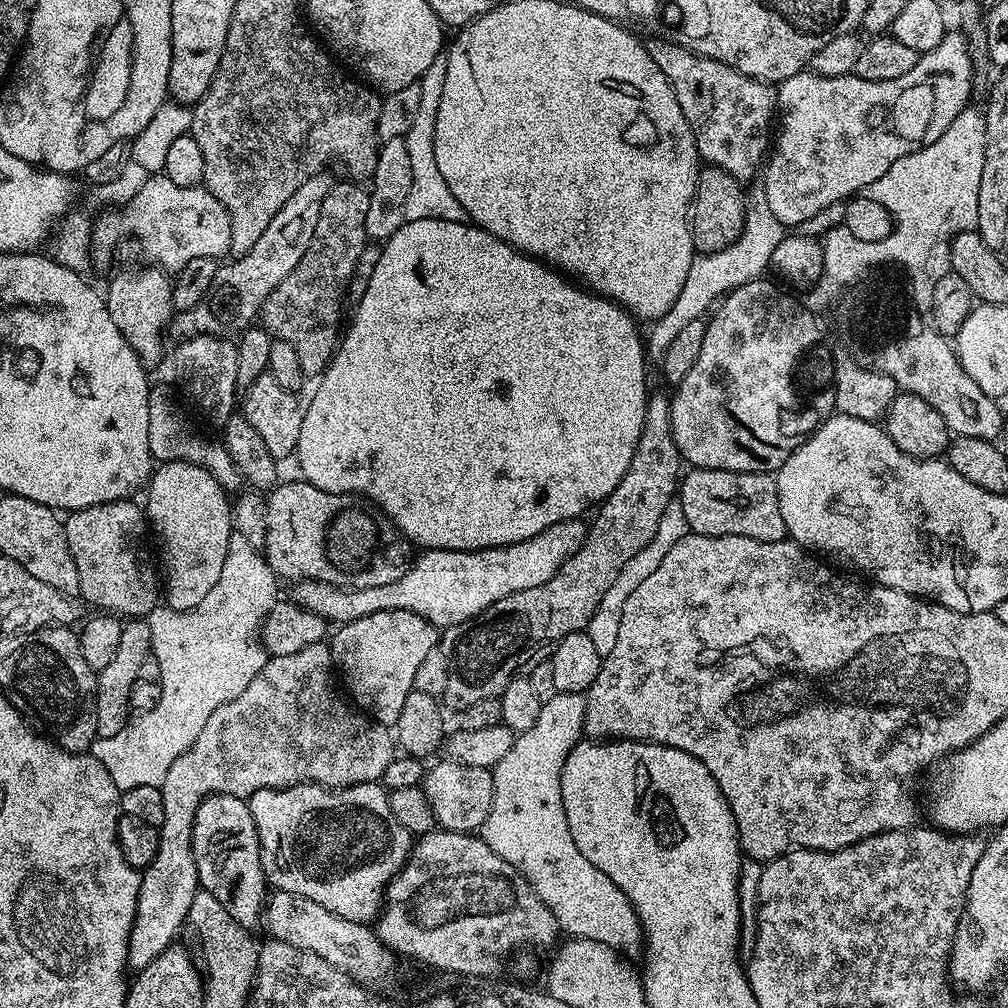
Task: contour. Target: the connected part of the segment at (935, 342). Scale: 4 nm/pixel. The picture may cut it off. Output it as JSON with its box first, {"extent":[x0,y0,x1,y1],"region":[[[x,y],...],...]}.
{"extent":[894,319,1004,441],"region":[[[923,319],[912,322],[900,333],[901,336],[896,340],[894,369],[897,389],[918,394],[922,402],[930,402],[930,406],[942,414],[942,422],[946,422],[953,437],[995,441],[996,435],[1004,428],[1004,416],[999,408],[1001,405],[979,389],[978,384],[963,370],[953,345]]]}

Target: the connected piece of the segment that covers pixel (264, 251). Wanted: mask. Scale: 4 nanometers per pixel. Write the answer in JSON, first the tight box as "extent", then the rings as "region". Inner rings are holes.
{"extent":[170,171,334,338],"region":[[[322,171],[316,176],[308,177],[306,182],[303,182],[302,186],[298,186],[298,190],[287,199],[286,204],[277,212],[277,216],[270,219],[270,226],[262,230],[262,238],[258,238],[258,242],[254,242],[254,246],[250,246],[250,250],[232,258],[236,260],[229,259],[224,262],[229,262],[229,264],[221,263],[217,267],[214,282],[210,286],[206,299],[198,302],[198,306],[194,306],[190,312],[176,312],[173,315],[170,325],[171,335],[176,335],[176,338],[189,336],[236,338],[247,328],[253,327],[255,320],[252,319],[255,316],[257,319],[261,315],[268,295],[284,281],[286,274],[290,274],[290,270],[294,270],[294,266],[298,266],[298,262],[302,262],[306,250],[310,250],[314,230],[318,230],[318,222],[322,218],[322,202],[326,202],[326,194],[330,194],[330,190],[334,187],[334,180],[331,180],[328,175],[327,171]]]}

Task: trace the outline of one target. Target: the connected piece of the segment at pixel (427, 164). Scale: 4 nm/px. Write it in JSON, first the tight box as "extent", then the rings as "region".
{"extent":[406,54,468,222],"region":[[[441,54],[430,62],[430,70],[422,74],[420,79],[420,98],[418,115],[414,118],[414,126],[410,126],[406,142],[406,154],[410,154],[410,190],[406,194],[406,221],[422,218],[438,218],[446,222],[465,222],[468,220],[466,210],[462,210],[462,202],[454,198],[450,186],[446,186],[442,173],[438,171],[438,162],[434,158],[434,122],[438,118],[438,102],[442,102],[442,85],[446,82],[446,55]]]}

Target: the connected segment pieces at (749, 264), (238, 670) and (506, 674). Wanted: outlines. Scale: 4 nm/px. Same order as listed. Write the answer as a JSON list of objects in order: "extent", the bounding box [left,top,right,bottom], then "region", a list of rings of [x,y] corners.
[{"extent":[646,186,786,366],"region":[[[756,186],[756,189],[751,189],[751,192],[748,196],[748,205],[745,211],[745,218],[744,218],[744,224],[743,224],[743,230],[742,234],[739,235],[738,239],[734,241],[730,246],[726,247],[725,250],[722,251],[716,251],[716,252],[710,252],[710,253],[699,253],[695,259],[692,261],[692,265],[690,266],[690,274],[686,274],[686,282],[682,282],[682,290],[678,294],[678,298],[674,298],[674,306],[670,306],[670,310],[666,310],[666,314],[662,314],[659,316],[658,319],[651,321],[650,327],[652,328],[649,330],[649,332],[646,332],[646,360],[649,365],[656,364],[656,366],[663,365],[664,359],[666,358],[666,350],[668,347],[670,347],[670,342],[673,340],[673,338],[676,337],[676,335],[681,332],[681,330],[686,327],[689,322],[694,322],[695,320],[701,319],[705,314],[704,312],[709,308],[709,310],[720,300],[723,299],[724,296],[726,296],[729,292],[736,289],[740,285],[745,285],[746,282],[754,281],[757,279],[761,279],[767,272],[765,270],[769,269],[769,266],[771,265],[772,256],[774,252],[774,248],[778,246],[779,242],[781,242],[782,239],[784,239],[786,235],[784,226],[777,222],[777,219],[774,218],[773,214],[770,213],[770,208],[768,205],[766,205],[766,196],[763,187]]]},{"extent":[90,531,278,792],"region":[[[233,531],[230,546],[226,546],[226,562],[222,562],[222,574],[218,577],[218,582],[214,582],[210,594],[206,594],[198,606],[185,612],[157,606],[146,617],[152,639],[150,655],[158,662],[160,671],[156,705],[141,716],[133,715],[127,726],[118,730],[118,734],[99,737],[90,749],[90,755],[98,758],[102,766],[106,766],[106,774],[114,778],[114,786],[121,792],[134,786],[159,788],[166,778],[166,770],[174,766],[174,758],[186,754],[186,750],[194,746],[194,741],[198,739],[198,734],[202,734],[210,714],[214,714],[218,706],[226,706],[226,702],[238,698],[238,694],[242,694],[242,690],[254,682],[270,658],[260,643],[260,628],[272,607],[278,603],[276,583],[278,577],[264,559],[261,549],[250,546],[246,537]]]},{"extent":[442,391,682,710],"region":[[[653,391],[648,397],[646,414],[642,434],[638,438],[638,446],[634,448],[634,458],[630,462],[630,470],[618,482],[618,486],[609,496],[603,497],[598,511],[595,513],[596,521],[591,521],[588,536],[584,545],[571,556],[566,563],[550,578],[550,582],[542,582],[542,586],[530,586],[530,590],[522,590],[518,594],[510,594],[502,598],[502,602],[494,602],[482,615],[474,620],[467,620],[451,633],[452,636],[446,643],[446,651],[450,657],[448,665],[448,681],[442,700],[445,705],[462,710],[466,706],[474,706],[474,702],[482,702],[491,696],[499,697],[513,676],[525,664],[531,665],[541,655],[540,651],[555,648],[557,642],[566,638],[566,634],[574,634],[587,629],[594,610],[602,602],[606,590],[618,578],[622,566],[638,554],[652,541],[658,530],[658,522],[662,522],[664,511],[673,503],[678,492],[678,485],[682,479],[680,464],[682,457],[678,446],[672,437],[672,423],[670,410],[672,401],[667,395]]]}]

